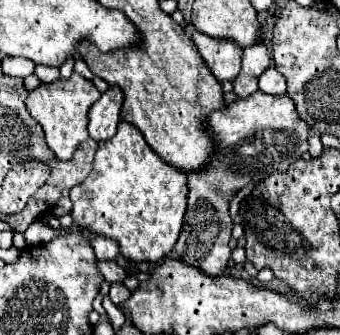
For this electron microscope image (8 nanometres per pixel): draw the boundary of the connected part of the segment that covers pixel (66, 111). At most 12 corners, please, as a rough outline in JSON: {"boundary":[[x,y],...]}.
{"boundary":[[78,72],[40,84],[26,108],[70,160],[98,88]]}

